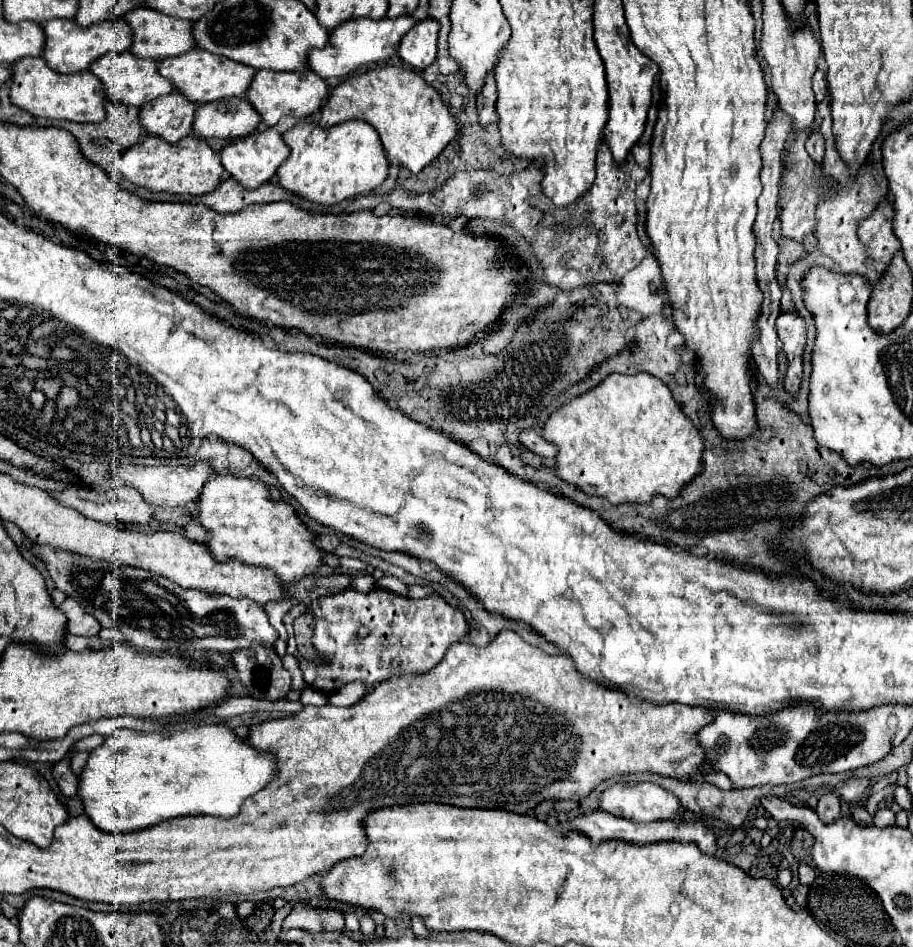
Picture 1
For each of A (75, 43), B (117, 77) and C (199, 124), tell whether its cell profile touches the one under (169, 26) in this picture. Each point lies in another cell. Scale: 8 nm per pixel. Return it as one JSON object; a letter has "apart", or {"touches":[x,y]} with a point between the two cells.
{"A":{"touches":[130,30]},"B":{"touches":[142,58]},"C":"apart"}

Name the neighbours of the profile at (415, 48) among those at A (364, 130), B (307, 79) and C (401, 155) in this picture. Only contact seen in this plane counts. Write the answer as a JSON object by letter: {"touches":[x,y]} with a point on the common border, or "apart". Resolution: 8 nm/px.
{"A":"apart","B":"apart","C":{"touches":[412,68]}}

